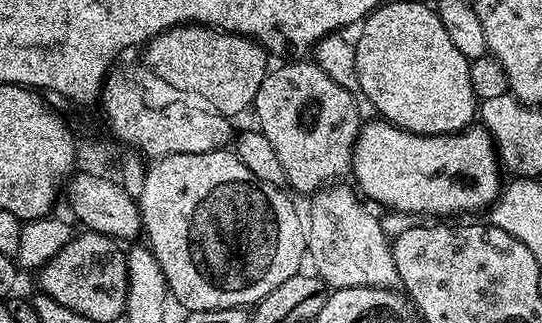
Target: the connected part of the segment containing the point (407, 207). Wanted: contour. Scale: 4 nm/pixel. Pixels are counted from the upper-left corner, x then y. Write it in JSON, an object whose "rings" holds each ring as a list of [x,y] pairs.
{"rings":[[[384,120],[376,121],[366,121],[357,133],[351,171],[356,189],[370,203],[378,202],[389,212],[398,210],[420,216],[469,214],[472,210],[484,211],[497,201],[503,189],[503,167],[493,137],[484,125],[474,124],[460,134],[423,136]]]}

